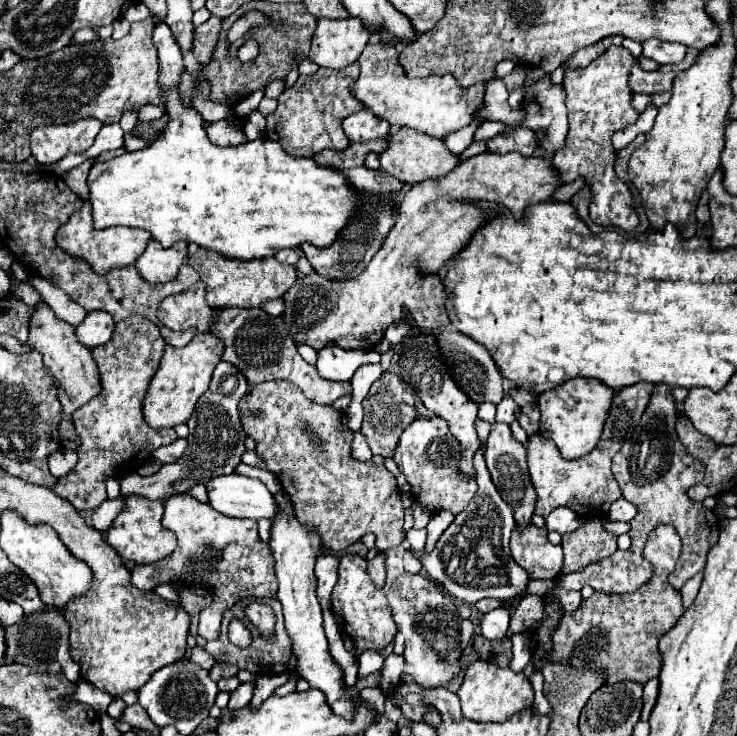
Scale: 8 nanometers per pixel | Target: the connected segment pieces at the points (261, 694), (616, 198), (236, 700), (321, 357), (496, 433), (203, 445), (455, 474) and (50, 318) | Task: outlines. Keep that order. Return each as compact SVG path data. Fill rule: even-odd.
M286 672L280 676L258 676L256 678L256 690L254 690L254 698L252 698L252 706L260 706L262 700L266 700L278 686L282 686L284 682L288 682L288 678L294 676L296 680L300 680L300 676L296 672Z
M610 46L606 54L594 60L590 66L580 70L566 70L564 90L568 94L568 136L566 146L554 154L552 164L562 174L562 182L568 184L578 176L586 178L586 184L592 188L590 216L596 224L618 226L622 230L634 230L638 216L632 208L632 196L628 186L614 174L616 152L612 148L612 134L622 130L638 120L638 112L632 108L632 90L628 88L630 68L636 64L636 58L624 46Z
M255 682L240 684L236 690L231 692L227 708L229 710L235 710L236 708L247 706L253 696L254 687Z
M326 346L318 352L318 372L328 380L350 382L354 372L364 364L378 364L380 354L376 350L342 350L338 346Z
M500 422L492 424L490 436L486 442L486 450L484 450L484 458L486 458L488 472L492 476L492 482L498 488L498 492L514 508L514 516L516 516L518 526L520 528L530 526L532 514L534 514L534 504L536 504L536 492L534 492L534 486L530 482L530 474L526 468L526 448L512 436L508 424L500 424Z
M220 362L214 370L212 382L208 392L198 400L194 414L188 420L190 436L188 436L188 448L182 454L178 462L172 466L164 464L156 474L152 476L140 476L140 474L128 474L120 480L120 496L116 500L104 500L100 508L94 510L92 514L92 526L100 532L106 532L116 514L124 510L124 500L128 496L142 496L148 500L160 500L166 502L168 496L172 494L184 494L196 484L204 484L210 478L222 476L222 474L234 474L236 466L240 464L240 456L244 454L244 428L238 416L238 400L248 392L248 382L246 378L238 372L236 366L230 366L228 362Z
M416 418L400 436L398 450L394 452L394 460L400 468L400 472L406 476L406 480L412 486L412 494L420 504L436 510L452 510L454 514L462 512L468 502L476 494L476 482L462 480L458 470L460 460L460 444L450 434L444 418Z
M38 304L36 312L32 314L30 336L28 336L28 342L26 342L26 350L40 352L42 358L44 358L46 372L56 380L58 396L60 396L60 404L62 404L62 424L60 424L62 446L66 450L78 450L80 438L76 434L72 414L80 406L90 402L90 398L94 398L94 396L98 396L102 392L100 378L98 378L98 366L96 366L94 358L92 358L92 352L86 346L76 342L74 328L70 324L66 324L66 322L60 322L54 316L54 312L52 312L52 308L48 304Z

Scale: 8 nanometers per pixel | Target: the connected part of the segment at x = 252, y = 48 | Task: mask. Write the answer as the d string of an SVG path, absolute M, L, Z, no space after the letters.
M246 40L240 50L238 50L238 60L240 62L254 62L258 56L258 42L256 40Z

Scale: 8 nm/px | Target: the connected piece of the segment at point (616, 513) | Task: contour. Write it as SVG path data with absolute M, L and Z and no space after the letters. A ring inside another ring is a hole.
M624 498L616 500L616 502L610 506L610 520L624 520L624 522L630 522L636 514L638 514L638 508L636 508L632 502L624 500Z

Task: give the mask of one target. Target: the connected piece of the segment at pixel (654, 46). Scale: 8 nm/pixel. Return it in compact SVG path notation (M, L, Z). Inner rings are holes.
M646 40L642 44L644 48L644 56L656 60L658 64L672 64L672 62L680 62L686 54L686 46L682 44L670 44L670 42L662 42L662 40Z

